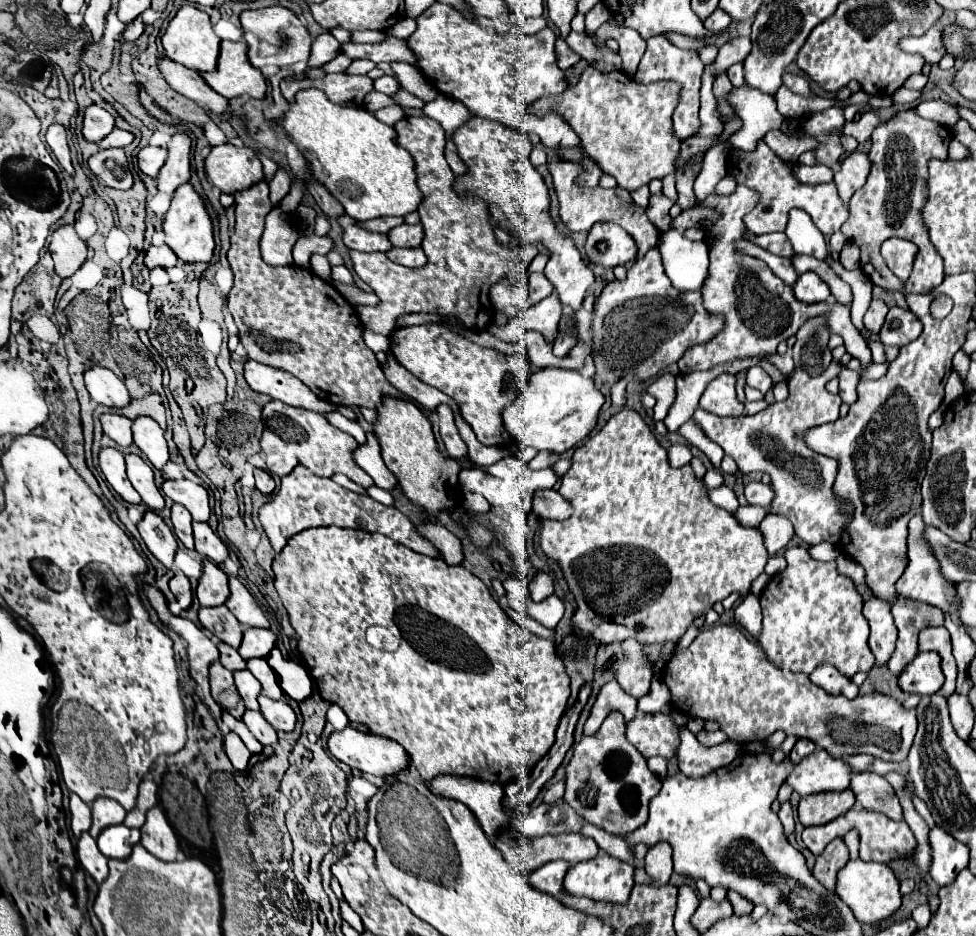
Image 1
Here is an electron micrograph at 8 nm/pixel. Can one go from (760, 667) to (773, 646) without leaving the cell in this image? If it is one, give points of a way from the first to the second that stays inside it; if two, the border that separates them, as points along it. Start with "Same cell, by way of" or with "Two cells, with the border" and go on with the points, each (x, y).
Two cells, with the border (757, 641), (763, 648), (766, 658), (775, 667), (786, 672), (806, 673), (809, 676)

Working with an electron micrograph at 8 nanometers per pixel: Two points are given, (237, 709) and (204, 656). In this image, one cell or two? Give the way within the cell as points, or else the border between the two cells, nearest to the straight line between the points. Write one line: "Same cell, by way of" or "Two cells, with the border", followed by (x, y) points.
Two cells, with the border (219, 660), (215, 661), (211, 665), (209, 681), (211, 695), (213, 696), (213, 699), (222, 707), (223, 711)

